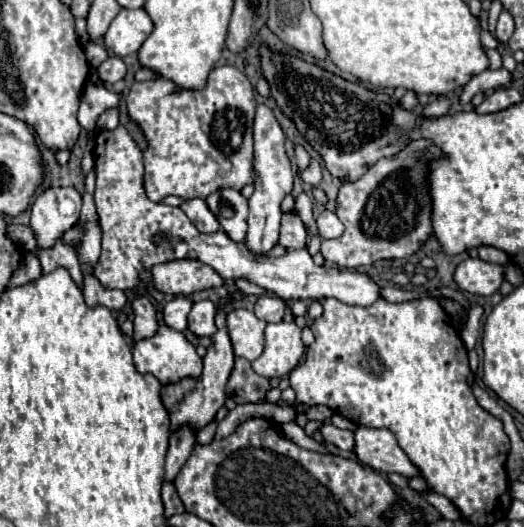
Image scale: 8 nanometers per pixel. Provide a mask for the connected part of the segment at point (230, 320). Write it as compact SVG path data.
M237 308L227 314L227 326L229 326L229 336L233 342L235 356L243 356L251 362L261 356L265 346L263 330L267 326L263 320L259 320L249 310Z

